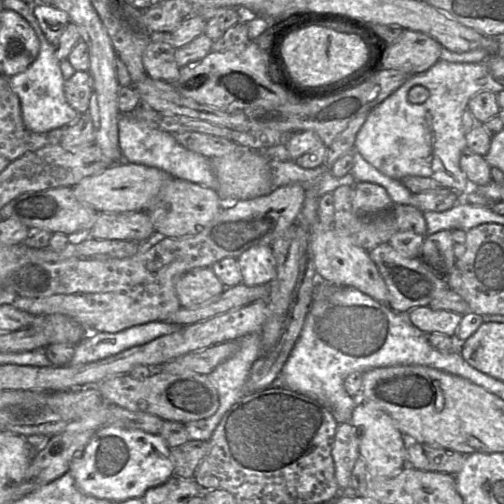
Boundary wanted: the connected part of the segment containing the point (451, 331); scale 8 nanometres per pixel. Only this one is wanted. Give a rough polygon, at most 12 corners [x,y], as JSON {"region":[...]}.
{"region":[[419,306],[406,313],[426,334],[454,336],[462,315]]}

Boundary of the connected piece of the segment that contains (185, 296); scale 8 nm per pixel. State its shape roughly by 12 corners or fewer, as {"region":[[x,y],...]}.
{"region":[[211,267],[181,275],[183,308],[196,308],[226,287]]}

